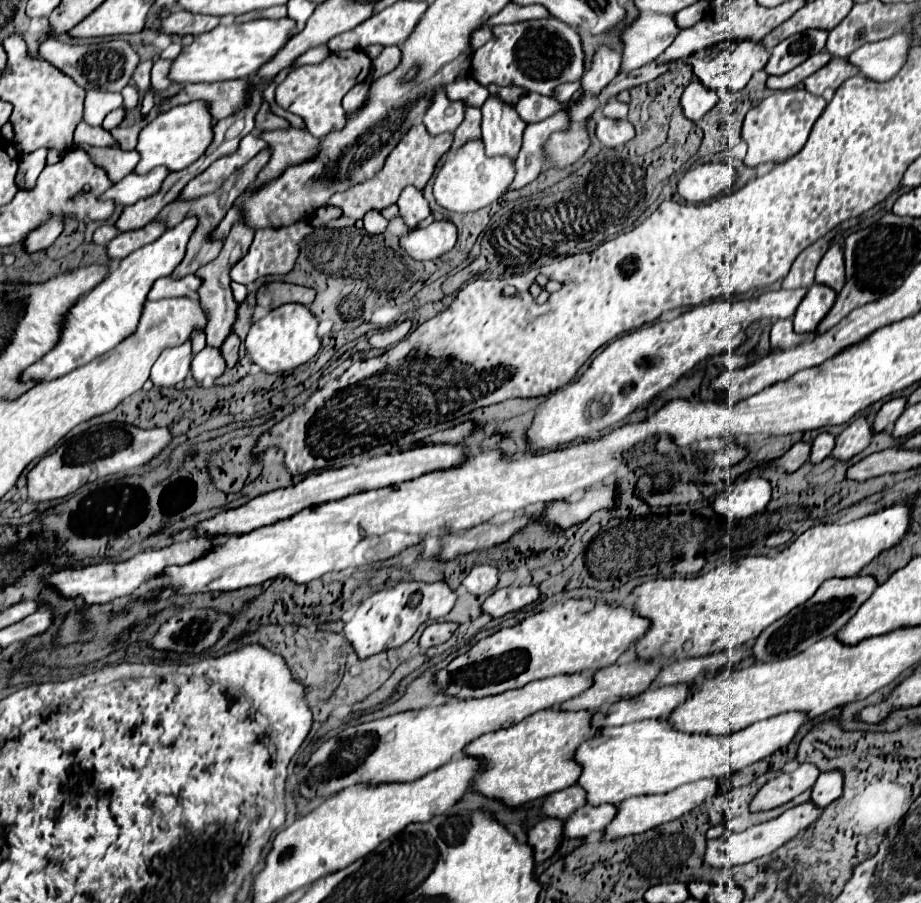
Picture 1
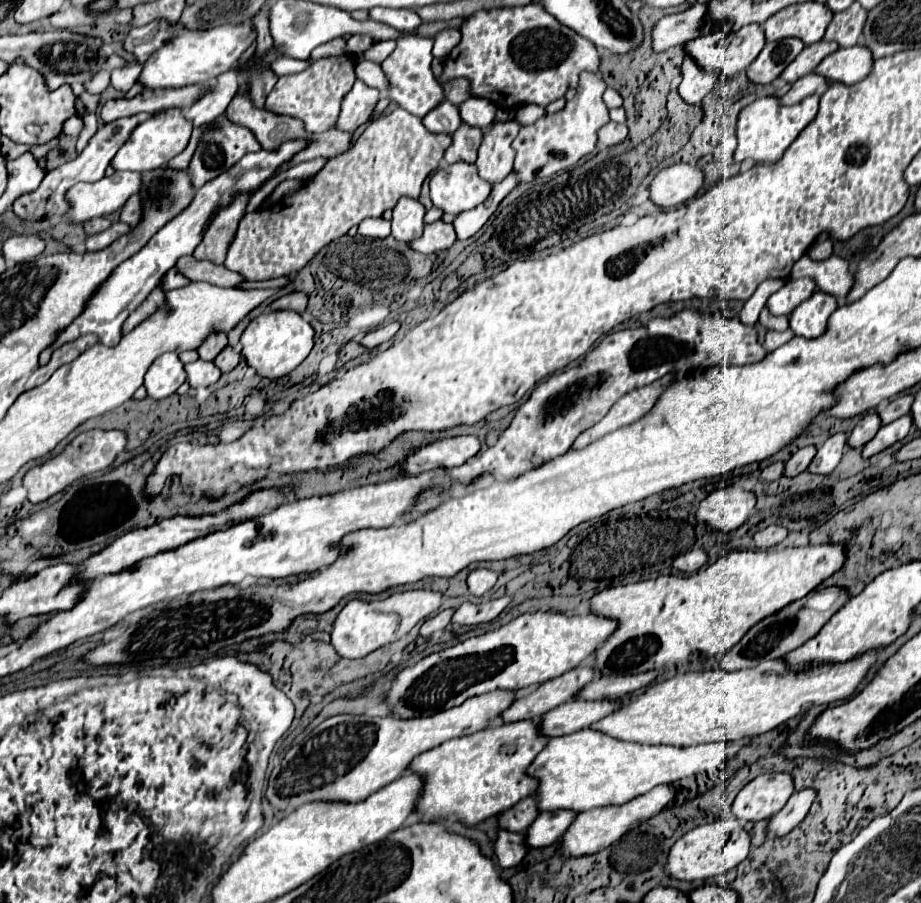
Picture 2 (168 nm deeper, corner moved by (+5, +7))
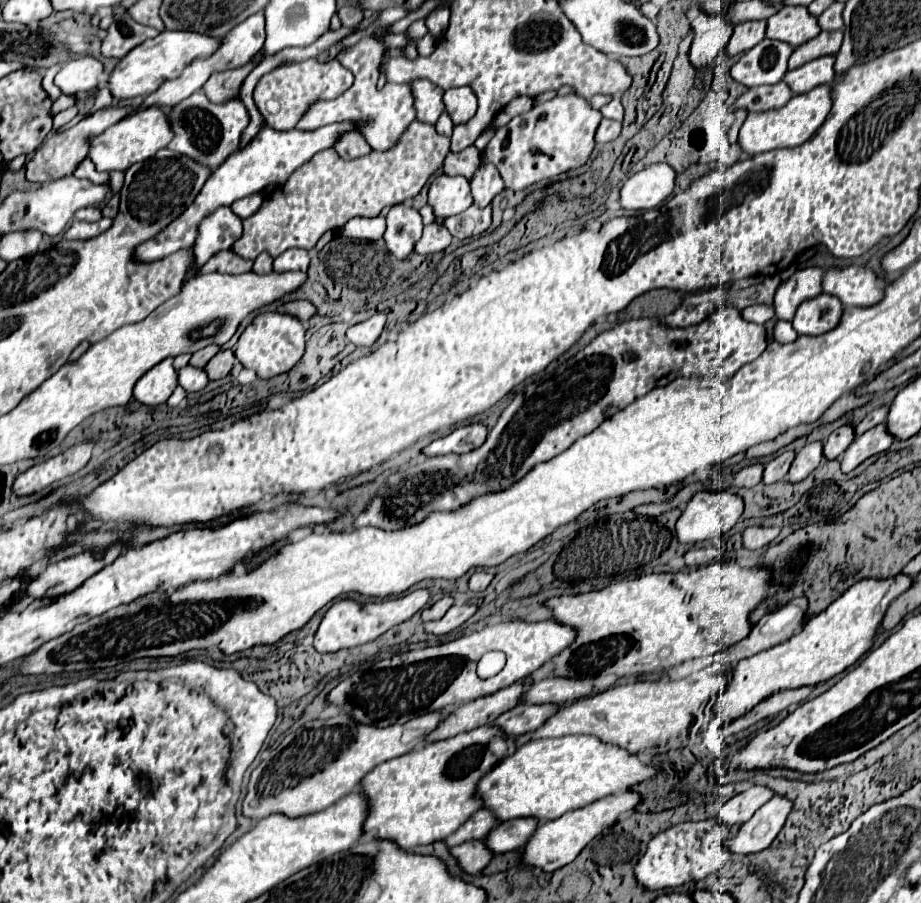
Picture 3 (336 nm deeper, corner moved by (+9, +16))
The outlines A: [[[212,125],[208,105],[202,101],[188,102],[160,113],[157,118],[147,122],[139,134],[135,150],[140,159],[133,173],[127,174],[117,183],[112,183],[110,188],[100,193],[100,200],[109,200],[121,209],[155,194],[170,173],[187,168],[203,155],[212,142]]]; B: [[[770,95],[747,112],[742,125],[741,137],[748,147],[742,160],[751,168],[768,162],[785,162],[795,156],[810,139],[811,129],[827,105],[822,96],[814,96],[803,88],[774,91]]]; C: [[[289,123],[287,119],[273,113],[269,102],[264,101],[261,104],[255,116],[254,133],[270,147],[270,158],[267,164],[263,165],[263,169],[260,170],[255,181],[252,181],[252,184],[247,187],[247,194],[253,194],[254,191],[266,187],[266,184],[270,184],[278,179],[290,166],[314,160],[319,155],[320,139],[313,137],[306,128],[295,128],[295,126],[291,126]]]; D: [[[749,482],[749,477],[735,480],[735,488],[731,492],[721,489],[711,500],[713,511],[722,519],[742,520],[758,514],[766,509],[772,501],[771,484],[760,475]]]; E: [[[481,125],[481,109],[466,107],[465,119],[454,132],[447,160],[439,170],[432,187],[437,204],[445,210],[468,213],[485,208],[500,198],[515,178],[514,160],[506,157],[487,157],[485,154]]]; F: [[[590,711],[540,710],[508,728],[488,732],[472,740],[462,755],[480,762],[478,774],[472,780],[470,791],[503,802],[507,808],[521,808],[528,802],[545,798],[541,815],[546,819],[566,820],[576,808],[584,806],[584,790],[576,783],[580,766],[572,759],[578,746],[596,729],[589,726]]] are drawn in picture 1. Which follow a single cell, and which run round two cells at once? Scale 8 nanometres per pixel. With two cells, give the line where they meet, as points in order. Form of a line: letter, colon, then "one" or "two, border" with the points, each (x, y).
A: two, border (133, 173), (147, 173), (157, 166), (163, 166), (169, 173)
B: one
C: two, border (290, 125), (284, 128), (261, 131), (257, 134)
D: one
E: two, border (481, 139), (468, 141), (449, 154)
F: two, border (575, 784), (551, 792), (545, 798)

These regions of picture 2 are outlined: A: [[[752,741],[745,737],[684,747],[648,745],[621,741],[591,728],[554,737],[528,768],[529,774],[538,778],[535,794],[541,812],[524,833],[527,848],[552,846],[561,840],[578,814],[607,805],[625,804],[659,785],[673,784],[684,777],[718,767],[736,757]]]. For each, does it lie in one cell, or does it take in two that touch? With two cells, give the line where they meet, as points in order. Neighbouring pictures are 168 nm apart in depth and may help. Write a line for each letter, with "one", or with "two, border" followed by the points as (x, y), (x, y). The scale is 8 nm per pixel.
A: two, border (541, 812), (552, 811), (557, 808), (570, 808), (578, 813)

